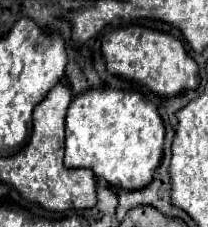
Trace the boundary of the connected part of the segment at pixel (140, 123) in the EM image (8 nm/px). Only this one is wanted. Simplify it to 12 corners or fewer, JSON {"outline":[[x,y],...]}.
{"outline":[[89,89],[65,120],[65,165],[143,189],[165,125],[137,91]]}

